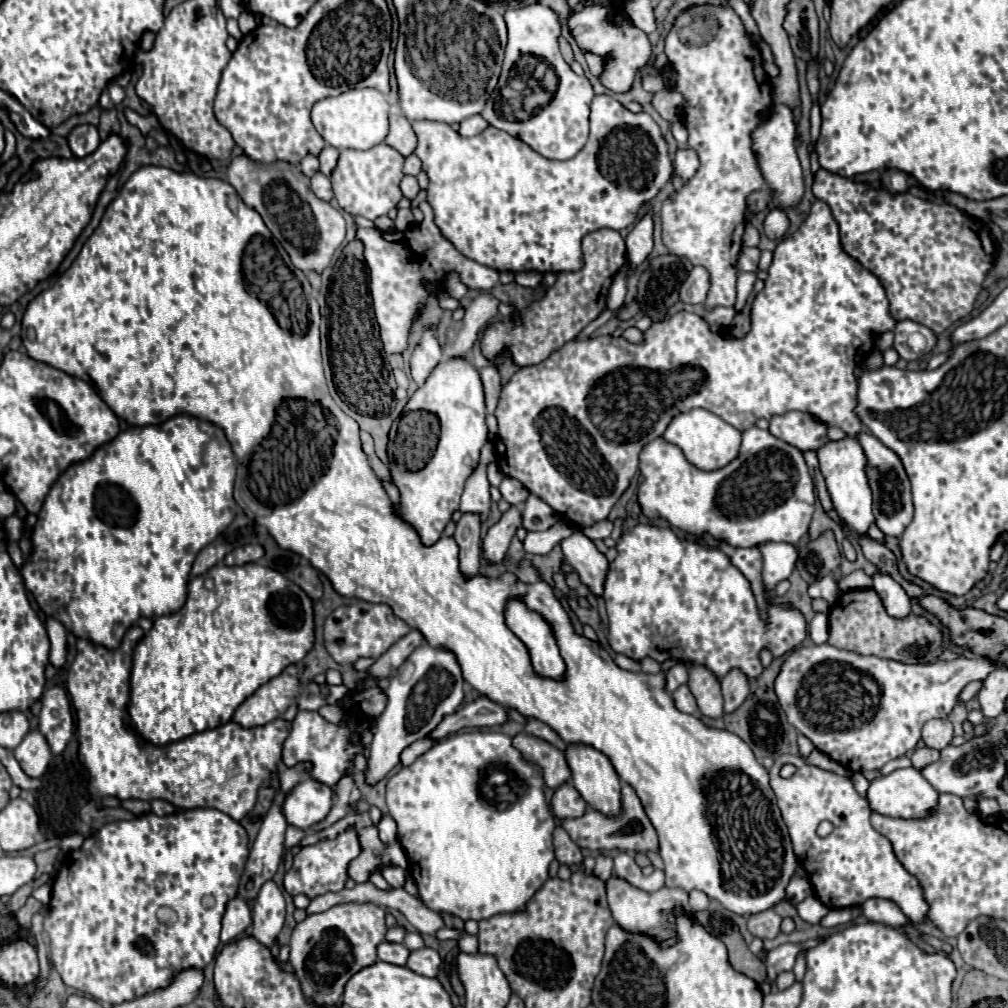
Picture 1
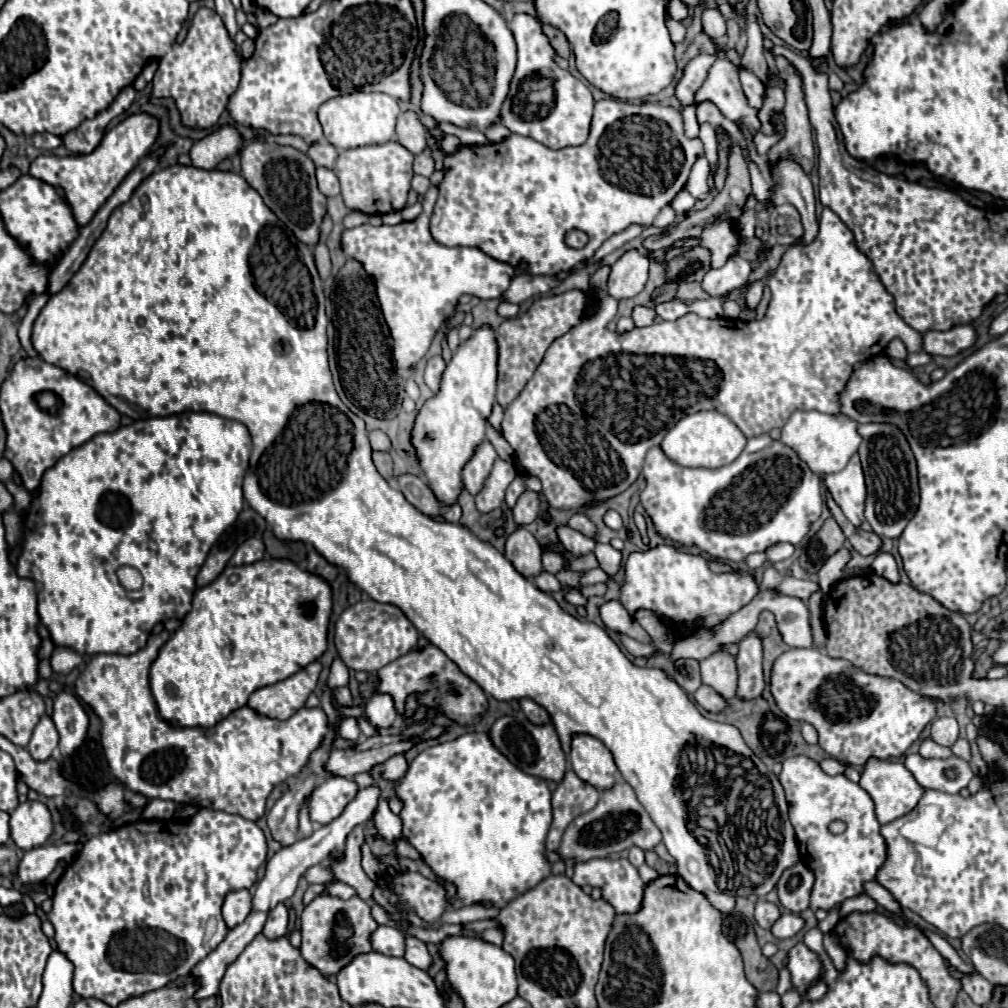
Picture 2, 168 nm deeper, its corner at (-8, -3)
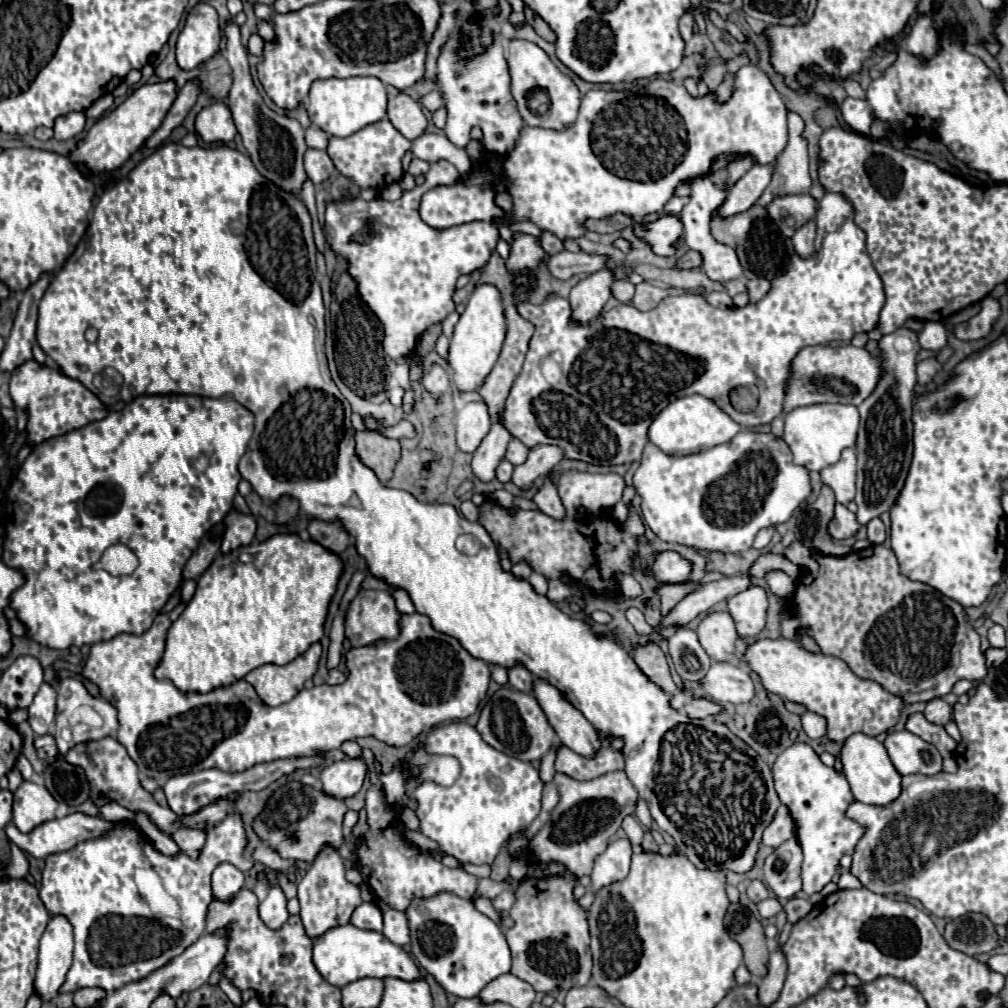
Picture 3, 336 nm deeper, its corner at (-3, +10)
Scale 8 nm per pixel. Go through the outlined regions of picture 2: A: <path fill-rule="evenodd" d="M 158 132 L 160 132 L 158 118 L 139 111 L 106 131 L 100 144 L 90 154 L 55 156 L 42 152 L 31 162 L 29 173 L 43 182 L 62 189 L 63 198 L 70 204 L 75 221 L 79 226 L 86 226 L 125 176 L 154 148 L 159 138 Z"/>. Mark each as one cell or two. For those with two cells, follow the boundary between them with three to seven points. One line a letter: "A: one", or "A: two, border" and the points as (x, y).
A: one

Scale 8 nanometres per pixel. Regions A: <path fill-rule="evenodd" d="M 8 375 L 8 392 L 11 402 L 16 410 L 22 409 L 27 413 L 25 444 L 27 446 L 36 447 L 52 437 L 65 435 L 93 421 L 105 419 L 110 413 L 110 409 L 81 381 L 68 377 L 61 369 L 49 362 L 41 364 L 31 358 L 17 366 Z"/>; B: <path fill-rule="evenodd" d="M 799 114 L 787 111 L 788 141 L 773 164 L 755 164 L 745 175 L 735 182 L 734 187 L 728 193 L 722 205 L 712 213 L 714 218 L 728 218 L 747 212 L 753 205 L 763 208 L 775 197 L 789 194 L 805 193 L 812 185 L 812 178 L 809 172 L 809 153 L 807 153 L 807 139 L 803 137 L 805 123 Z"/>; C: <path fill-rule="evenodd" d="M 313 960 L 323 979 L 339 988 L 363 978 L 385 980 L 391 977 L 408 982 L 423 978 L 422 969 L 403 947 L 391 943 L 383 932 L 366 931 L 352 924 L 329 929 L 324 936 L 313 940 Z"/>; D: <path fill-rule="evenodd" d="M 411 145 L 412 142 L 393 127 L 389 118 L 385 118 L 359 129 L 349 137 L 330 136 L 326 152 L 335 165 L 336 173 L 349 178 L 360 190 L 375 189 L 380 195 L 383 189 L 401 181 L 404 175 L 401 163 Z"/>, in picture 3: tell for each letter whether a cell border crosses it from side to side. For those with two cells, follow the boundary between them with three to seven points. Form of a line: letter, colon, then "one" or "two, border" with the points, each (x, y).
A: one
B: two, border (772, 164), (770, 180), (756, 200), (756, 204)
C: one
D: one

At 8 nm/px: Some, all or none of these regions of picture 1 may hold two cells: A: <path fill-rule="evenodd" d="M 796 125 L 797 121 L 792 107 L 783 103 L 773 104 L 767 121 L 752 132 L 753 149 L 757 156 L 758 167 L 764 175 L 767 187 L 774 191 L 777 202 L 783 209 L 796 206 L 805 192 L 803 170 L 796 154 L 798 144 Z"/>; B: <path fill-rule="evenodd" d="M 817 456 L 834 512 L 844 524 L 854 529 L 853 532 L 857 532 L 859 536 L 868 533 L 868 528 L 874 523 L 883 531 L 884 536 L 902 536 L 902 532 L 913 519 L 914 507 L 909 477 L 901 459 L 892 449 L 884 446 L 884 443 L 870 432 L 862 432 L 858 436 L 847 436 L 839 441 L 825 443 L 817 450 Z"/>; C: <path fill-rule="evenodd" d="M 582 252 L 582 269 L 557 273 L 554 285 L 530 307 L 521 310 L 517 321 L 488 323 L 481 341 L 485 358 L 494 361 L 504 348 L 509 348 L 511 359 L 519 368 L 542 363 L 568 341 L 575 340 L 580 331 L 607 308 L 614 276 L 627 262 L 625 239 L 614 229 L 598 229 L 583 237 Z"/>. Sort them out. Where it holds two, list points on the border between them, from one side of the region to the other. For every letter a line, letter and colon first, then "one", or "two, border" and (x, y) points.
A: one
B: two, border (855, 436), (866, 457), (865, 473), (872, 493), (871, 509), (875, 522)
C: one

